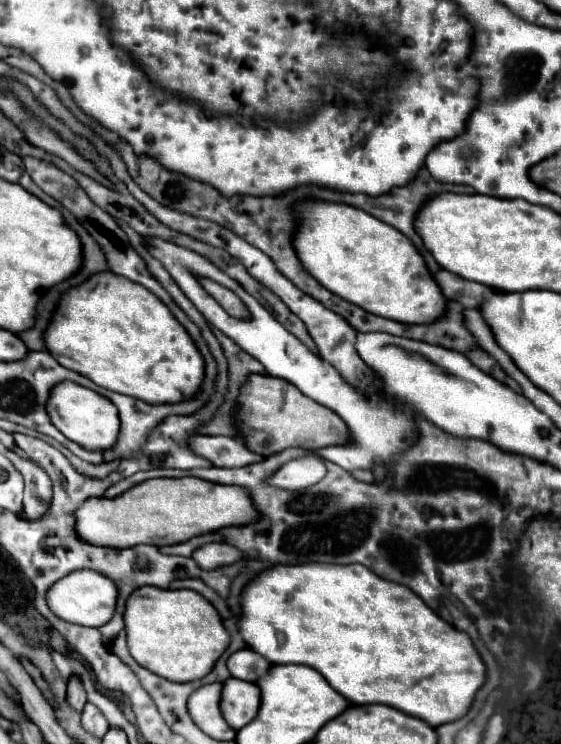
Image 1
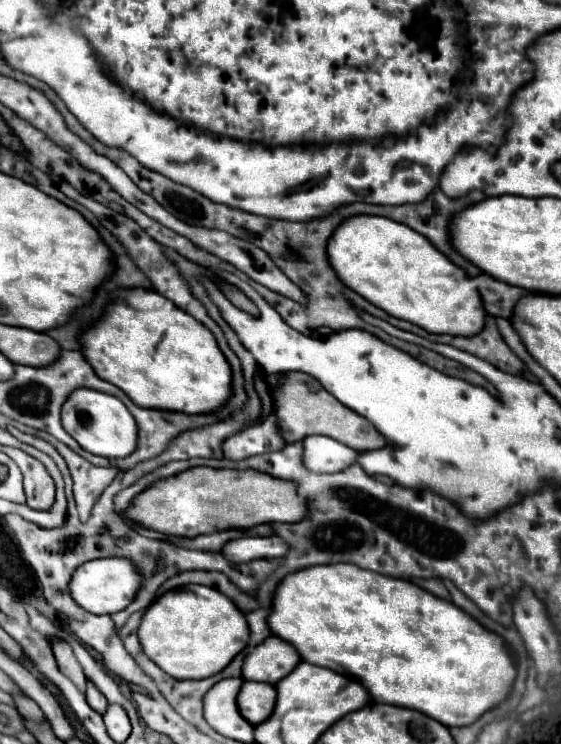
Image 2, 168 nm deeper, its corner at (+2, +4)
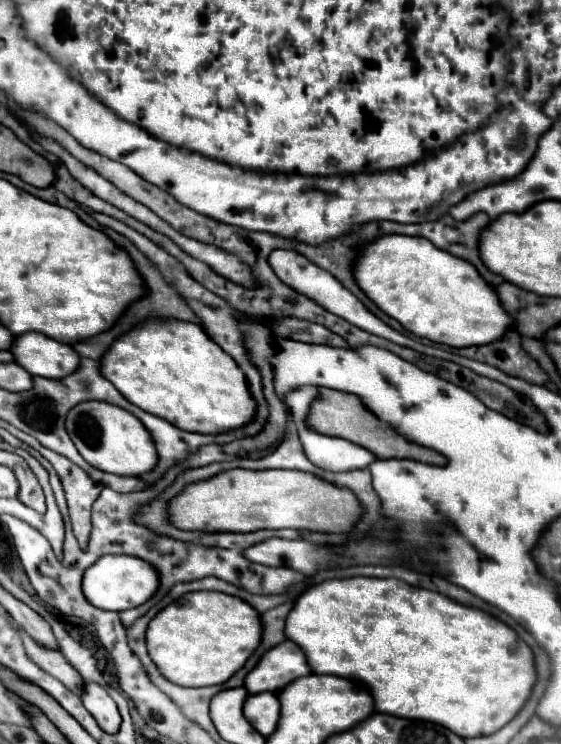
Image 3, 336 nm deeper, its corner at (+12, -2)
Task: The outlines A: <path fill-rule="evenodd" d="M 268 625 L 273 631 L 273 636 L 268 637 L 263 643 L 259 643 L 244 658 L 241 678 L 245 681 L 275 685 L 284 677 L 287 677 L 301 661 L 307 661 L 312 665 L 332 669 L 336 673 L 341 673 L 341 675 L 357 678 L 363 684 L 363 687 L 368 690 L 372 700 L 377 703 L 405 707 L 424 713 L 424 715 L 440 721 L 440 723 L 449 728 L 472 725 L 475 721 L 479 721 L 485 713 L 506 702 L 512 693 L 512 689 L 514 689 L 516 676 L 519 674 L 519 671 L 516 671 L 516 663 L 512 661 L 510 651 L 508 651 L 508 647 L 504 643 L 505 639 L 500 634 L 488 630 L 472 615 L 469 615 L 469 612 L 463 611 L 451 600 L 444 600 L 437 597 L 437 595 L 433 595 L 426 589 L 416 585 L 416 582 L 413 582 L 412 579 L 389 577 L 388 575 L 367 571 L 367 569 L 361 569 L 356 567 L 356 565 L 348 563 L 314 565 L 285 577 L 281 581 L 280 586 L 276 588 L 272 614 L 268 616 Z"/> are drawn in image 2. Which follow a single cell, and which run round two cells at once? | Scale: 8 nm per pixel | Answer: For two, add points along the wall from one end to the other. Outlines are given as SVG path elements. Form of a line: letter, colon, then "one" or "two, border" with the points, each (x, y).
A: two, border (273, 636), (279, 636), (287, 640), (299, 653), (301, 660)

